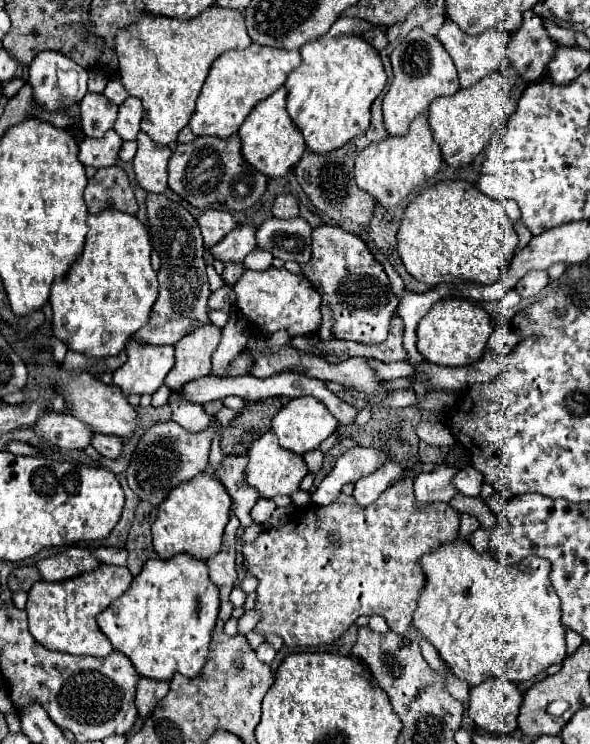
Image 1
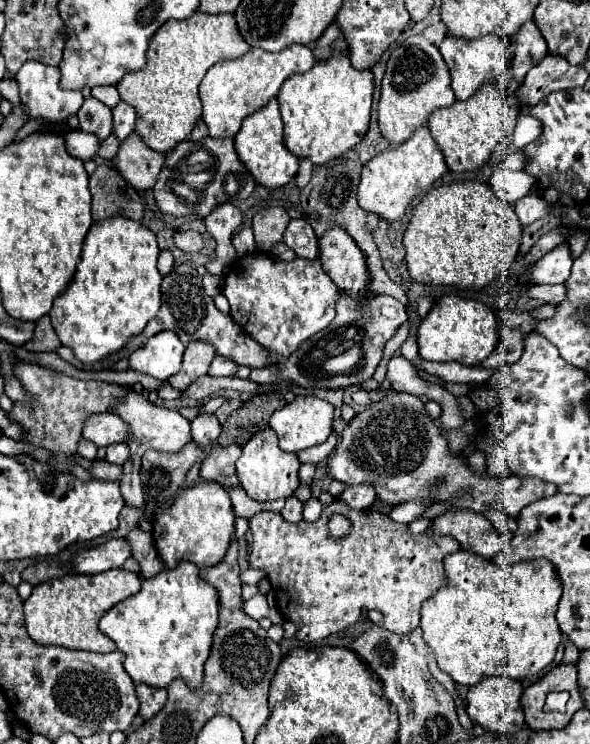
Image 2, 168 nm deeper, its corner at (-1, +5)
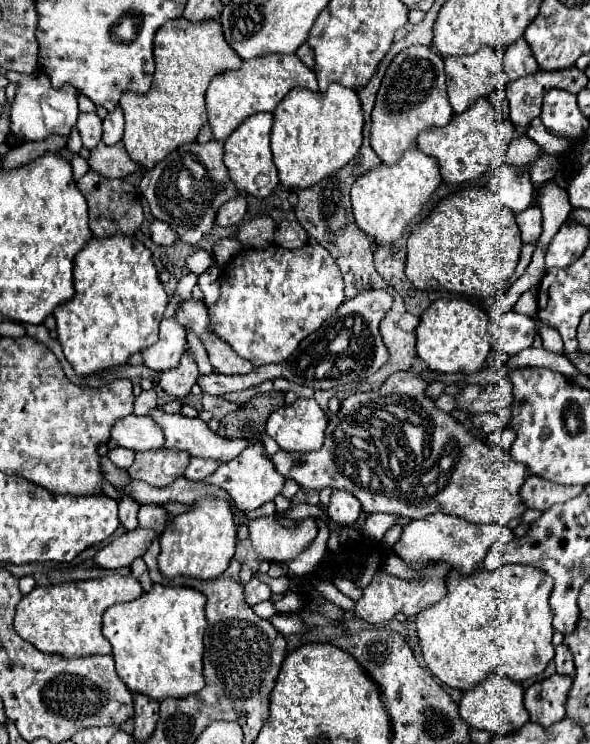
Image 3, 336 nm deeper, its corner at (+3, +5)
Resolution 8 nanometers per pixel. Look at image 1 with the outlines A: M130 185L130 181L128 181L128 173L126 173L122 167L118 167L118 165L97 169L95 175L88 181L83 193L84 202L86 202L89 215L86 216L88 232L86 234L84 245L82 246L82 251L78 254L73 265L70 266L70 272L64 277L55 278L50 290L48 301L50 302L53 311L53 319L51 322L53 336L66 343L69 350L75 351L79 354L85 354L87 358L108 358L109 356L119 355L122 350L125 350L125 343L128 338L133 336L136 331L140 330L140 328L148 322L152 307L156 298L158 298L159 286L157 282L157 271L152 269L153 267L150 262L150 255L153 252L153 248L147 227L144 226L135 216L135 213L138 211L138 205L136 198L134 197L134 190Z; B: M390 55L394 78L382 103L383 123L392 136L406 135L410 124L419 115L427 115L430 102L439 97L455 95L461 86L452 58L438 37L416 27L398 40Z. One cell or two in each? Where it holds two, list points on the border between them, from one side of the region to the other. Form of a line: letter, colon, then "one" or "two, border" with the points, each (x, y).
A: two, border (89, 214), (103, 208), (113, 207), (134, 215)
B: one

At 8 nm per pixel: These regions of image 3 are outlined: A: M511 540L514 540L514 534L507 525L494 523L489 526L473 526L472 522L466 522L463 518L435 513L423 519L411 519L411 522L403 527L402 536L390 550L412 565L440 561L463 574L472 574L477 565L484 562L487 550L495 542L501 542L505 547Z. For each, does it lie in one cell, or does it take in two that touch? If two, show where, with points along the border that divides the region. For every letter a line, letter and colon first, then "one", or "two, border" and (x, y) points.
A: one

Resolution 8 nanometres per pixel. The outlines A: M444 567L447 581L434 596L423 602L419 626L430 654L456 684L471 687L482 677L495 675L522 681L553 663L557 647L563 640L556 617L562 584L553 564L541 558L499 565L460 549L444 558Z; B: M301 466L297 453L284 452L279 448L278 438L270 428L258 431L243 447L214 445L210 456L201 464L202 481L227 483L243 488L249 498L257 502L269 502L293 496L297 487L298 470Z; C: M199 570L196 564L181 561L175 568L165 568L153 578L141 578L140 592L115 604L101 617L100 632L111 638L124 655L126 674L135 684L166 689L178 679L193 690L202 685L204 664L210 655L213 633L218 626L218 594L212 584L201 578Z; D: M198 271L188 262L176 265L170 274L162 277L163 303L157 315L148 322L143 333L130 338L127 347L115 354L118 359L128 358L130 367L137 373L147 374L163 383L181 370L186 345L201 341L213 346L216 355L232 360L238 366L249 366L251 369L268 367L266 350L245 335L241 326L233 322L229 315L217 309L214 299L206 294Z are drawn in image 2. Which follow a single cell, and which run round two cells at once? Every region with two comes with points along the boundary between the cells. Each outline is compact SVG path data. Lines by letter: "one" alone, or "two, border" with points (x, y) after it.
A: one
B: two, border (242, 447), (240, 456), (234, 463), (234, 473), (238, 484)
C: one
D: two, border (185, 345), (172, 330), (165, 329), (145, 340), (128, 357)

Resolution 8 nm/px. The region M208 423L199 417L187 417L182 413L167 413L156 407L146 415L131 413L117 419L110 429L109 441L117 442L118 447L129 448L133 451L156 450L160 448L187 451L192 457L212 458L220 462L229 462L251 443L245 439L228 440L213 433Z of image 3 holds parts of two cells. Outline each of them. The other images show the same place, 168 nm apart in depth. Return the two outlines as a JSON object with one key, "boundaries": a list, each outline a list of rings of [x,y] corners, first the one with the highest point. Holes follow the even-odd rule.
{"boundaries":[[[[160,407],[149,410],[146,415],[157,424],[160,432],[163,433],[164,449],[187,451],[192,457],[212,458],[220,462],[229,462],[236,456],[240,456],[241,451],[251,443],[245,439],[228,440],[228,438],[222,438],[219,434],[213,433],[207,426],[208,423],[199,417],[191,418],[182,413],[167,413]]],[[[131,413],[121,419],[117,419],[110,429],[109,441],[117,442],[118,447],[129,448],[133,451],[147,451],[164,448],[163,433],[157,424],[147,415]]]]}

